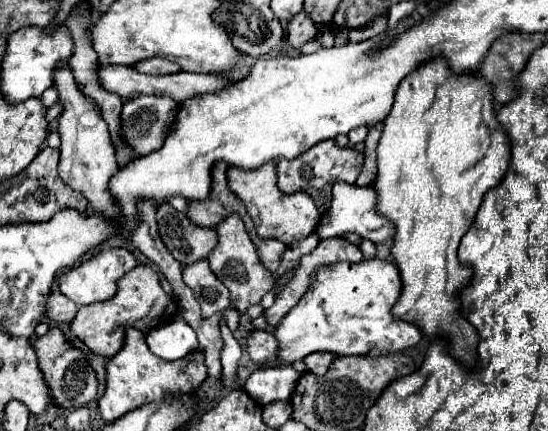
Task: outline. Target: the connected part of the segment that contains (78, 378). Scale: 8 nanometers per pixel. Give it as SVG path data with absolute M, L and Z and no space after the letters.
M53 326L45 336L37 336L33 342L33 348L39 358L39 368L45 374L45 382L53 390L51 396L57 406L67 408L67 410L77 410L97 398L99 380L97 380L95 370L91 368L91 364L83 352L75 352L73 344L67 340L67 336L61 328Z

